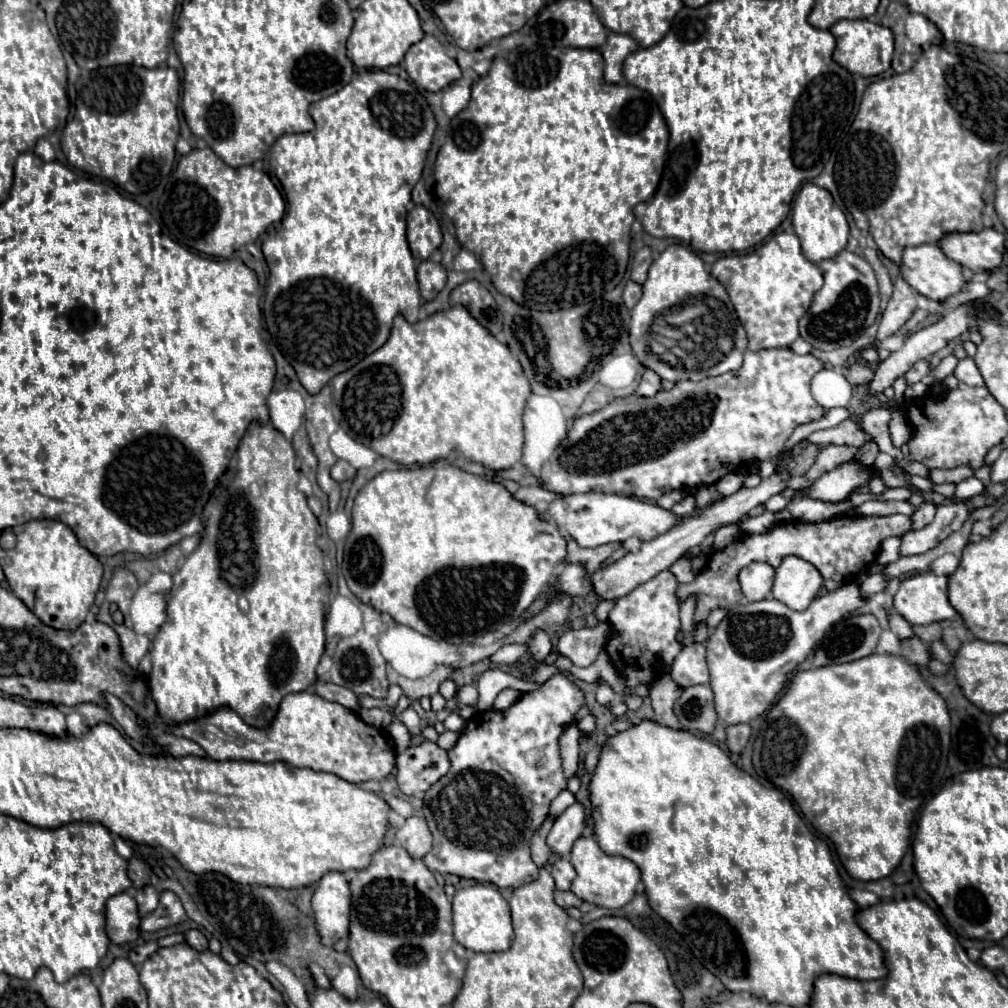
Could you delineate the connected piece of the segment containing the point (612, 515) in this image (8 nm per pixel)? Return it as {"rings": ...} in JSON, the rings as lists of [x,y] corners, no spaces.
{"rings":[[[598,492],[568,494],[564,498],[556,498],[548,504],[544,518],[552,520],[564,534],[570,534],[580,546],[586,548],[594,548],[608,542],[624,542],[630,536],[638,536],[642,542],[652,540],[682,522],[680,516],[676,516],[672,510],[658,506],[656,502],[642,502],[638,498]]]}

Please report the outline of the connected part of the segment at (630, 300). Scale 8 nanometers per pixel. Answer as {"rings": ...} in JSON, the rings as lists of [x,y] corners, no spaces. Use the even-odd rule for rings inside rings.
{"rings":[[[630,280],[630,282],[626,284],[626,288],[624,288],[624,304],[626,304],[628,308],[634,308],[636,302],[640,300],[640,294],[642,294],[642,286]]]}

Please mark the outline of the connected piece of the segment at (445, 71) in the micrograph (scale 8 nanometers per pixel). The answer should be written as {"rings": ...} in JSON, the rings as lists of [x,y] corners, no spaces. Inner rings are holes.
{"rings":[[[430,34],[410,46],[404,56],[404,68],[414,84],[428,92],[438,92],[462,76],[458,62]]]}

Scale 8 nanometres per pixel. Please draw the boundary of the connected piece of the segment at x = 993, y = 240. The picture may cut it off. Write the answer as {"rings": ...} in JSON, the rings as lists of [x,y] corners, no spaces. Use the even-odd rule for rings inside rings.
{"rings":[[[994,228],[980,232],[952,232],[938,242],[942,252],[972,272],[988,272],[1000,266],[1004,254],[1004,234]]]}

